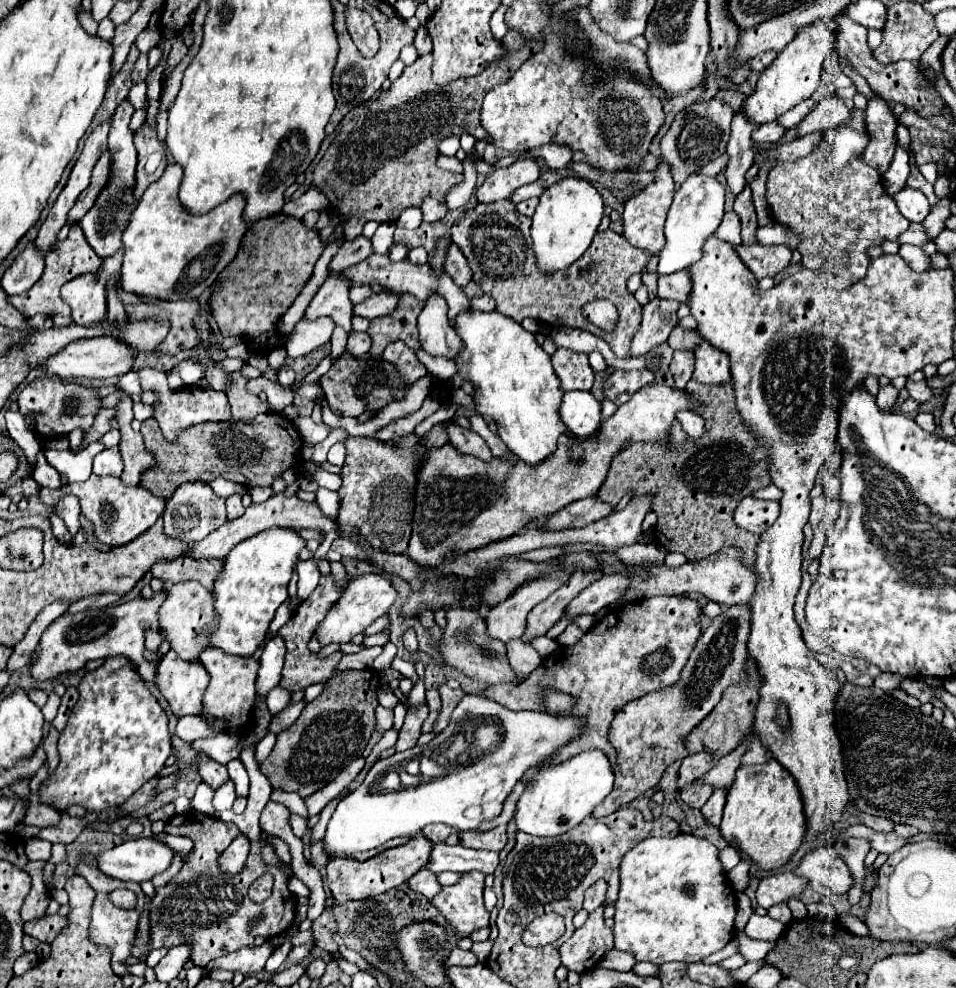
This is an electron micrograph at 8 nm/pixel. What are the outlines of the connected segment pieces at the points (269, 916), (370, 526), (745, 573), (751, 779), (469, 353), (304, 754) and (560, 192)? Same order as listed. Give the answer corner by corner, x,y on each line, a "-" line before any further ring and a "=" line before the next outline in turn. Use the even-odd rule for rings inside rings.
192,809
182,815
174,815
166,823
164,831
172,835
190,837
194,841
194,849
190,859
180,869
180,873
166,887
156,889
156,895
150,905
152,947
170,949
180,943
190,943
192,945
190,959
194,961
194,965
206,967
212,959
254,945
256,937
272,939
276,935
284,935
292,927
296,917
296,897
288,891
284,873
262,861
258,843
252,843
246,867
240,875
230,877
218,871
216,867
218,855
240,833
234,823
224,823
216,817
202,815
-
264,873
274,875
274,889
266,901
254,903
248,899
248,887
=
348,435
342,445
346,447
346,463
340,471
342,487
338,489
340,497
340,509
338,509
338,521
346,529
360,529
362,537
368,539
374,547
390,553
404,553
410,539
410,521
412,521
412,507
410,497
414,495
416,487
416,465
418,459
410,449
392,449
392,445
382,443
376,437
354,437
=
724,547
716,553
712,553
706,559
700,559
696,563
684,563
678,569
668,569
666,565
656,567
650,565
652,577
648,581
642,581
634,571
626,569
626,573
632,577
630,591
618,601
630,597
654,597
654,595
682,595
688,591
702,593
708,601
716,601
720,605
746,605
752,599
752,593
758,585
758,577
754,573
754,567
746,567
742,561
742,553
736,547
=
774,757
764,765
740,765
736,769
736,779
728,791
720,833
724,839
740,843
740,847
758,863
760,869
782,867
790,859
790,855
800,847
802,837
806,835
804,801
800,799
800,789
796,785
796,779
=
494,309
494,311
490,311
490,313
486,313
486,311
464,311
464,313
456,315
456,319
454,319
454,329
456,329
456,333
460,335
460,339
462,339
464,347
462,347
462,349
460,349
460,353
456,355
456,367
458,367
458,371
456,371
456,375
448,381
450,391
452,391
452,389
462,387
462,383
464,383
464,381
470,381
470,383
472,383
472,387
474,387
474,403
476,403
476,411
478,411
478,413
482,413
482,415
490,415
490,417
498,423
498,435
500,435
500,439
508,445
508,449
510,449
512,453
516,453
522,461
530,463
530,465
544,461
548,455
552,455
552,453
554,453
554,449
556,449
556,439
558,439
562,433
564,433
564,435
568,435
568,431
566,431
564,423
562,423
562,421
560,421
560,417
558,417
558,407
560,407
560,399
562,399
560,381
558,381
558,377
556,377
556,373
554,373
554,369
552,369
550,357
544,353
542,345
536,341
536,333
526,331
526,329
524,329
518,321
512,321
512,317
504,317
504,315
502,315
502,313
498,313
496,309
=
370,669
338,671
324,685
324,691
302,709
296,723
276,735
272,753
260,765
260,771
270,779
272,787
294,791
304,799
330,783
348,763
362,757
376,727
378,687
380,683
=
576,175
562,177
558,183
544,189
536,213
532,215
532,241
538,267
542,271
566,269
570,263
582,257
590,247
594,233
604,217
604,201
596,187

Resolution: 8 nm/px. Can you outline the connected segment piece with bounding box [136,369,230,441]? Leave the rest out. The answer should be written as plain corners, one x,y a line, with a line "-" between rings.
138,369
136,371
142,383
142,391
156,391
158,401
156,401
156,411
154,417
160,423
160,429
168,441
174,441
176,433
188,425
204,423
204,421
228,421
230,419
230,403
224,393
216,393
214,389
200,389
200,387
182,387
172,391
166,385
166,375
156,369

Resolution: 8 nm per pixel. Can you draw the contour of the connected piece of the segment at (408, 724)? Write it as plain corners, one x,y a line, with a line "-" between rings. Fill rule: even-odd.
426,705
416,709
416,711
408,711
406,721
404,721
402,729
400,729
398,741
394,745
396,751
406,751
406,749
416,745
416,741
420,737
420,727
422,727
422,721
426,719
426,715
428,715
428,707

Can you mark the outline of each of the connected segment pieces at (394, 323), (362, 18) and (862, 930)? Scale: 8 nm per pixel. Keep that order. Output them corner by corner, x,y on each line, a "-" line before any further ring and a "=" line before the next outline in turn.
403,293
399,297
398,306
392,314
370,321
368,335
372,337
372,357
382,355
382,351
396,339
406,341
406,345
414,351
420,349
417,318
424,302
409,293
=
348,8
346,10
348,31
364,57
372,57
378,51
378,31
370,14
364,10
=
843,913
839,916
839,919
843,926
845,926
850,932
860,936
870,935
865,923
858,919
856,916

